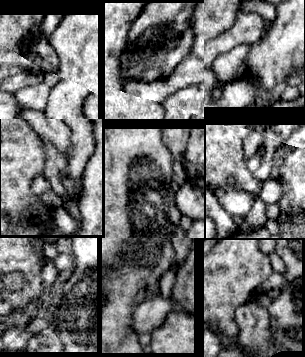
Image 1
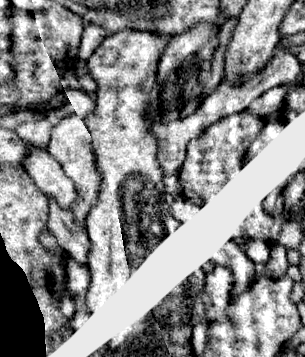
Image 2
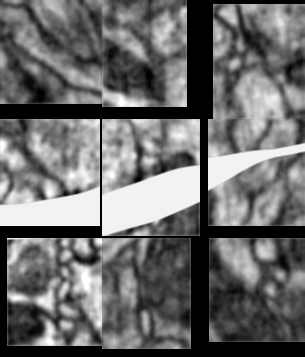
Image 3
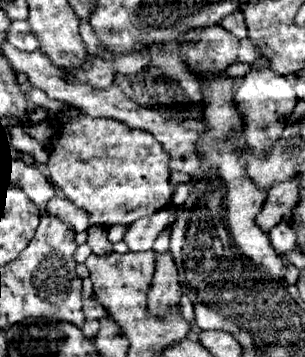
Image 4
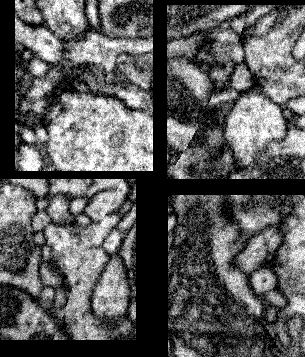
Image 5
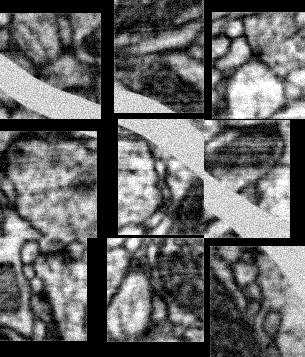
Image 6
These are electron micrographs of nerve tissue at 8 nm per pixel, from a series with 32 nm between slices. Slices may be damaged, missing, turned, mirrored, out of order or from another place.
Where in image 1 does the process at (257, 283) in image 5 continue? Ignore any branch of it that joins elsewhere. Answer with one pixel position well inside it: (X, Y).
(69, 226)

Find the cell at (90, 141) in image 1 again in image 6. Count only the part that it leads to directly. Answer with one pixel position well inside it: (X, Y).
(252, 95)

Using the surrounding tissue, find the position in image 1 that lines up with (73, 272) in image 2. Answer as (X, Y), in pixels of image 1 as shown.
(66, 217)

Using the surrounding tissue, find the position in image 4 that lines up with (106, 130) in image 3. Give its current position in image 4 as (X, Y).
(133, 151)

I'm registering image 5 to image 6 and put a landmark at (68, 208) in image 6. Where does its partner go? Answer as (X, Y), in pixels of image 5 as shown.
(100, 164)

